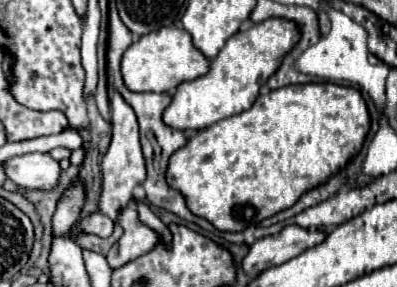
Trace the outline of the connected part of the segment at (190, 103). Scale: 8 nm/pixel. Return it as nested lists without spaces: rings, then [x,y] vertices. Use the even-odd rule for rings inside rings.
[[[265,20],[245,32],[237,32],[211,60],[205,76],[177,86],[171,104],[163,112],[163,122],[175,130],[203,130],[223,118],[245,112],[259,96],[259,88],[275,74],[279,60],[291,50],[295,40],[299,40],[299,32],[287,20]]]

